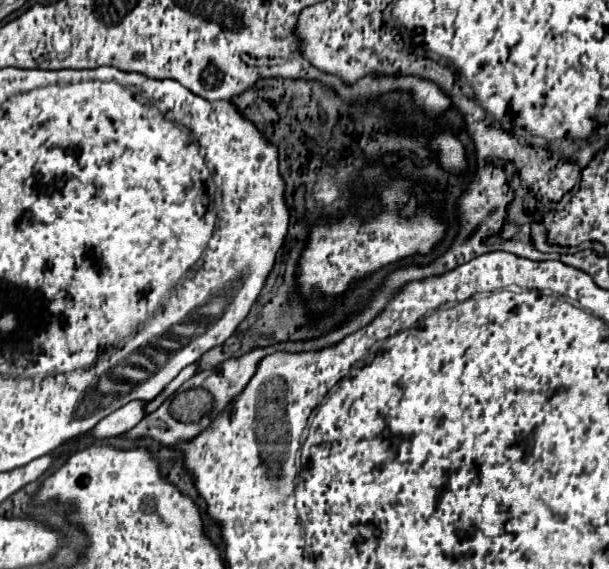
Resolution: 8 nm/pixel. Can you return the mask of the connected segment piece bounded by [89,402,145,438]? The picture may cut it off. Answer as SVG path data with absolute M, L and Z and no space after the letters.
M131 402L131 404L127 404L127 408L115 410L111 416L107 416L107 420L101 420L89 434L93 438L119 436L143 420L143 416L145 416L143 408L145 408L145 402Z

